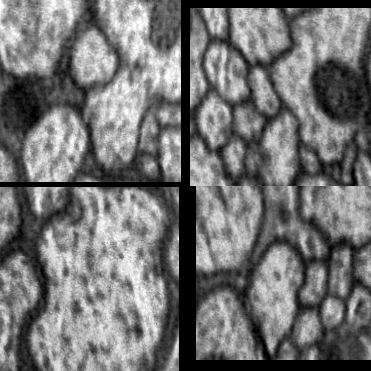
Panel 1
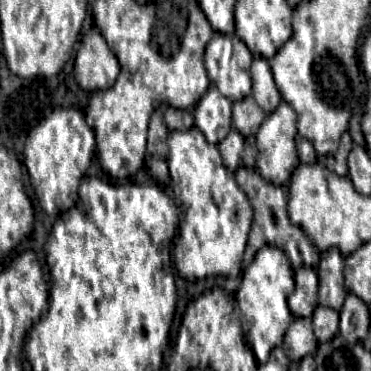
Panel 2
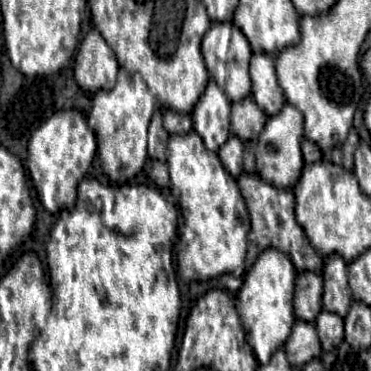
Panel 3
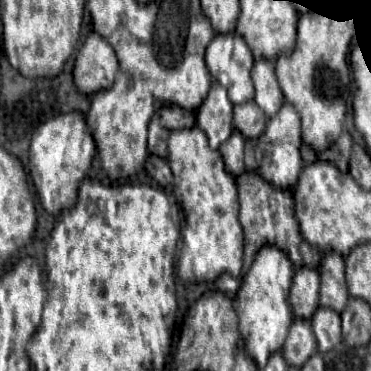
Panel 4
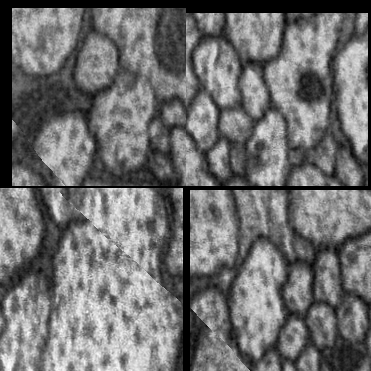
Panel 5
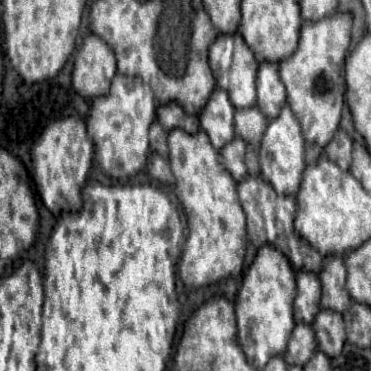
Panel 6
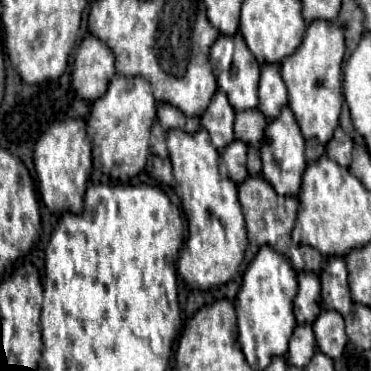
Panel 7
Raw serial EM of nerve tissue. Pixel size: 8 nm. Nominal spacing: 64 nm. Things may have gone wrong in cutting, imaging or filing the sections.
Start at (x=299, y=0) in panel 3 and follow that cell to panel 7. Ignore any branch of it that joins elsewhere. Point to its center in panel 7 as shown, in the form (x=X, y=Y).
(x=321, y=1)

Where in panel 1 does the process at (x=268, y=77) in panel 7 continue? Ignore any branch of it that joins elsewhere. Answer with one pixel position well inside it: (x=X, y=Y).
(x=267, y=102)

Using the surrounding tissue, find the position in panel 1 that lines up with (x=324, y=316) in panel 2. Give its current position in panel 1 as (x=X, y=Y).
(x=331, y=307)

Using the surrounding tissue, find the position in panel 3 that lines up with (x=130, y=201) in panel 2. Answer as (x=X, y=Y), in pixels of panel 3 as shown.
(x=127, y=201)

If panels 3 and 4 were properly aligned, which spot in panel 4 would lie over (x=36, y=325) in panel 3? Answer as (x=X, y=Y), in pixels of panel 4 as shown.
(x=32, y=319)

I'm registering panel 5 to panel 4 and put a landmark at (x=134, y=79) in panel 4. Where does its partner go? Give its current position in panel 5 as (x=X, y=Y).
(x=136, y=76)

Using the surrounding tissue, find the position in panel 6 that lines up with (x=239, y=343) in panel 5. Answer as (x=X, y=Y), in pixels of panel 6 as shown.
(x=245, y=349)

